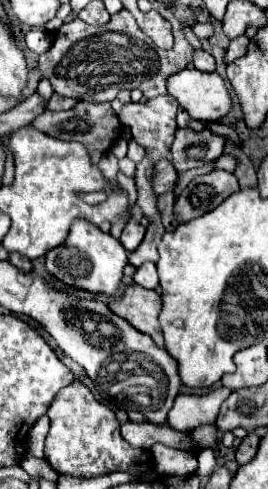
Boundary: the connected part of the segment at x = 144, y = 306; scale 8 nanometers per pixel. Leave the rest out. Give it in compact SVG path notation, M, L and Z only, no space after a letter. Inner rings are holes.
M129 285L119 299L109 301L107 305L113 313L129 321L141 333L153 337L153 341L163 347L163 333L157 321L161 311L161 297L157 291L143 289L139 285Z

